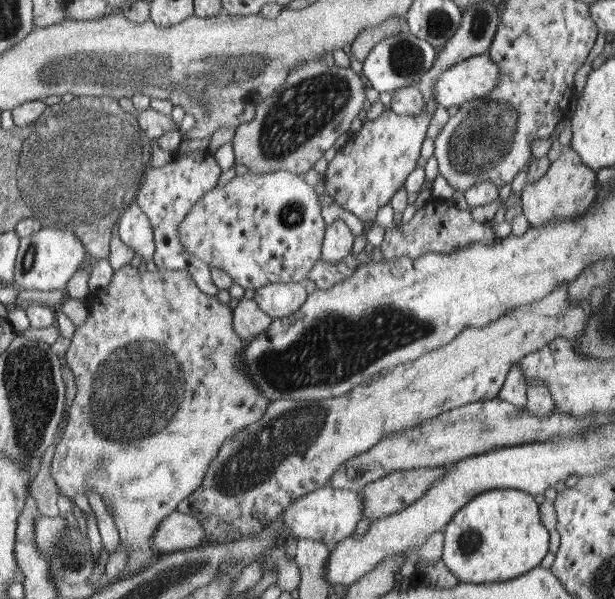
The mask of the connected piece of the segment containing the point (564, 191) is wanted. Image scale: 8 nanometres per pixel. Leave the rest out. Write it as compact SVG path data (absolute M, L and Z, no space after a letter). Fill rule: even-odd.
M571 146L563 147L562 154L552 162L546 173L534 183L522 188L523 214L532 226L563 218L575 218L586 212L595 201L595 170L583 164L582 158Z

